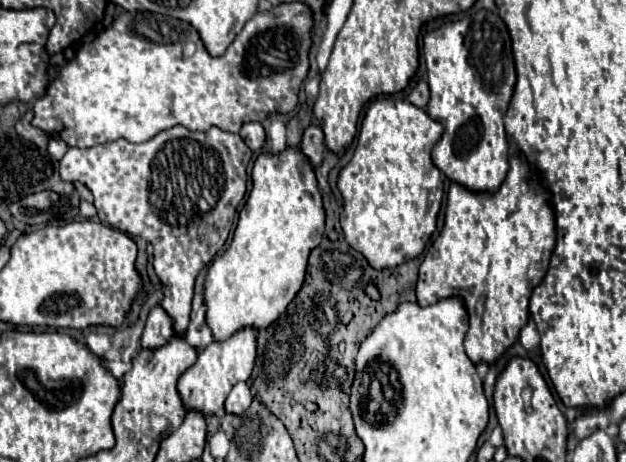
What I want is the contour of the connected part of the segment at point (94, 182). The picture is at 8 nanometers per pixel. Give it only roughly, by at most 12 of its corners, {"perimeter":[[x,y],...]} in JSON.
{"perimeter":[[210,127],[68,149],[60,179],[154,247],[188,327],[252,151]]}

